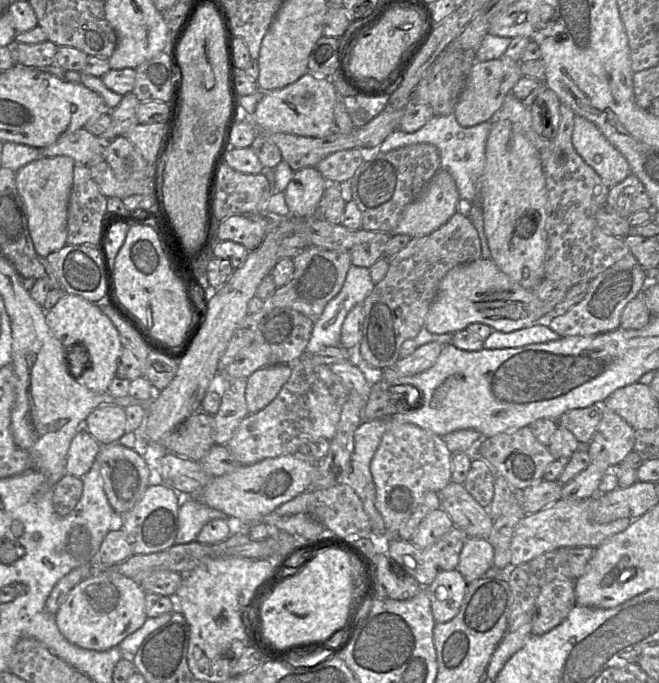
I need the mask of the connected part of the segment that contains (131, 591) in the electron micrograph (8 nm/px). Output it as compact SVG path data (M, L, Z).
M111 569L100 570L69 592L56 613L56 623L71 644L87 650L106 651L143 626L148 618L145 596L146 591L138 581Z

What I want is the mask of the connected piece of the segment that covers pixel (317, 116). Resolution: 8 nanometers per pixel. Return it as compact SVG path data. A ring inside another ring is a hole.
M307 71L292 84L265 92L252 115L253 123L271 132L320 138L332 133L334 108L339 95L330 78Z

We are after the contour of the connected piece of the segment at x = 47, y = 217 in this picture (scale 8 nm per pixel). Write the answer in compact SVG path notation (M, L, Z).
M69 156L42 157L16 172L16 185L24 203L29 233L37 254L49 254L67 245L68 204L73 185L75 161Z

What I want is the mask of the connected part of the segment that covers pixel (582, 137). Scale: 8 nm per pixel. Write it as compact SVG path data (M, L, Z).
M579 115L574 117L572 144L585 163L609 188L619 184L632 173L622 153L594 123Z

